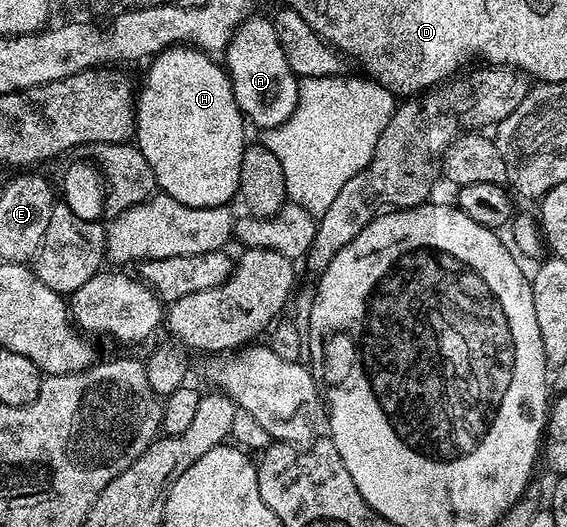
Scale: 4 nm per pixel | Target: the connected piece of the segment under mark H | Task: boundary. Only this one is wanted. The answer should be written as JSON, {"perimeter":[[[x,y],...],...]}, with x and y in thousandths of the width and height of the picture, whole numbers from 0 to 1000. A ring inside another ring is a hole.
{"perimeter":[[[309,85],[302,93],[291,93],[261,118],[263,133],[256,139],[256,163],[250,169],[247,163],[238,176],[238,273],[249,285],[252,302],[259,302],[259,309],[266,309],[266,324],[277,342],[277,359],[330,393],[372,393],[377,397],[381,389],[404,389],[409,374],[416,376],[422,366],[422,317],[436,273],[436,262],[432,262],[436,231],[414,195],[411,156],[406,154],[402,137],[384,118],[383,125],[376,116],[381,114],[370,102],[358,101],[333,85]]]}

